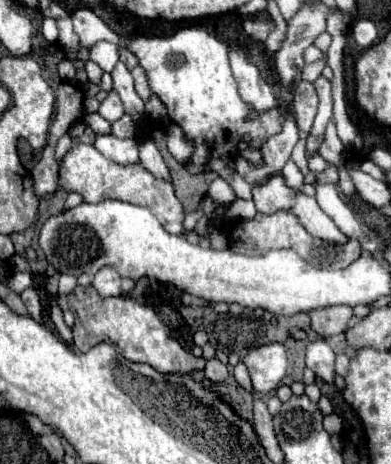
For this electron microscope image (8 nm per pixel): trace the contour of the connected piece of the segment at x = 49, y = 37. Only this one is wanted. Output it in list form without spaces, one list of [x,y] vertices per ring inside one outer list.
[[[44,19],[44,25],[42,25],[42,35],[46,41],[54,43],[58,39],[58,27],[56,27],[56,21],[54,19]]]

